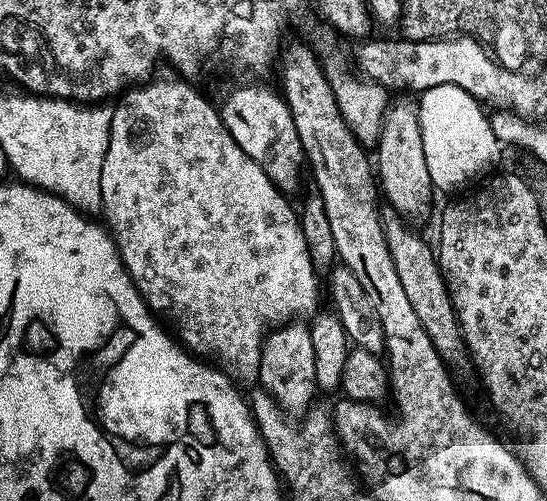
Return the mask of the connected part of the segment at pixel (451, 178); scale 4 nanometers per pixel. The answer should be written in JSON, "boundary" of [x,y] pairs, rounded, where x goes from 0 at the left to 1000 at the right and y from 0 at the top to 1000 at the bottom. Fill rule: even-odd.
{"boundary":[[[830,168],[784,174],[768,186],[762,200],[764,232],[768,236],[768,265],[773,267],[773,303],[781,325],[781,343],[788,351],[797,381],[821,383],[839,369],[865,357],[876,343],[890,337],[909,311],[912,283],[898,259],[894,232],[883,228],[885,214],[865,190],[845,174]]]}

